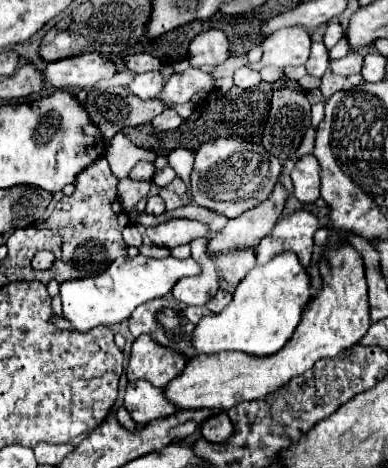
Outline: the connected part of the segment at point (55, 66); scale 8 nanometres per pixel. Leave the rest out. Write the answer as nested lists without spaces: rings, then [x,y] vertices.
[[[85,52],[67,60],[51,62],[43,70],[45,88],[65,90],[65,88],[93,88],[99,80],[111,78],[115,74],[115,64],[101,54]]]

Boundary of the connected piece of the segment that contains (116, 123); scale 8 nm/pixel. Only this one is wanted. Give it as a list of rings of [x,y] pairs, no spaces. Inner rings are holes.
[[[129,88],[91,90],[85,100],[91,122],[99,128],[105,140],[111,140],[119,130],[127,126],[139,126],[151,122],[165,110],[161,100],[139,100]]]

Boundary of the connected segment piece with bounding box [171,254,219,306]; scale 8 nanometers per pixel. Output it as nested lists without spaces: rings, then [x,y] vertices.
[[[205,254],[205,264],[201,266],[201,272],[191,278],[181,278],[171,290],[171,294],[185,306],[205,306],[207,300],[217,290],[219,290],[217,266]]]

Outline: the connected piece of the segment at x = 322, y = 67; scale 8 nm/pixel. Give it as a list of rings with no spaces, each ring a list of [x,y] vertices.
[[[313,42],[313,46],[311,46],[311,56],[309,56],[309,60],[307,60],[307,72],[309,72],[311,76],[321,78],[321,76],[325,74],[327,66],[329,66],[329,56],[327,56],[325,44],[323,44],[323,42]]]

